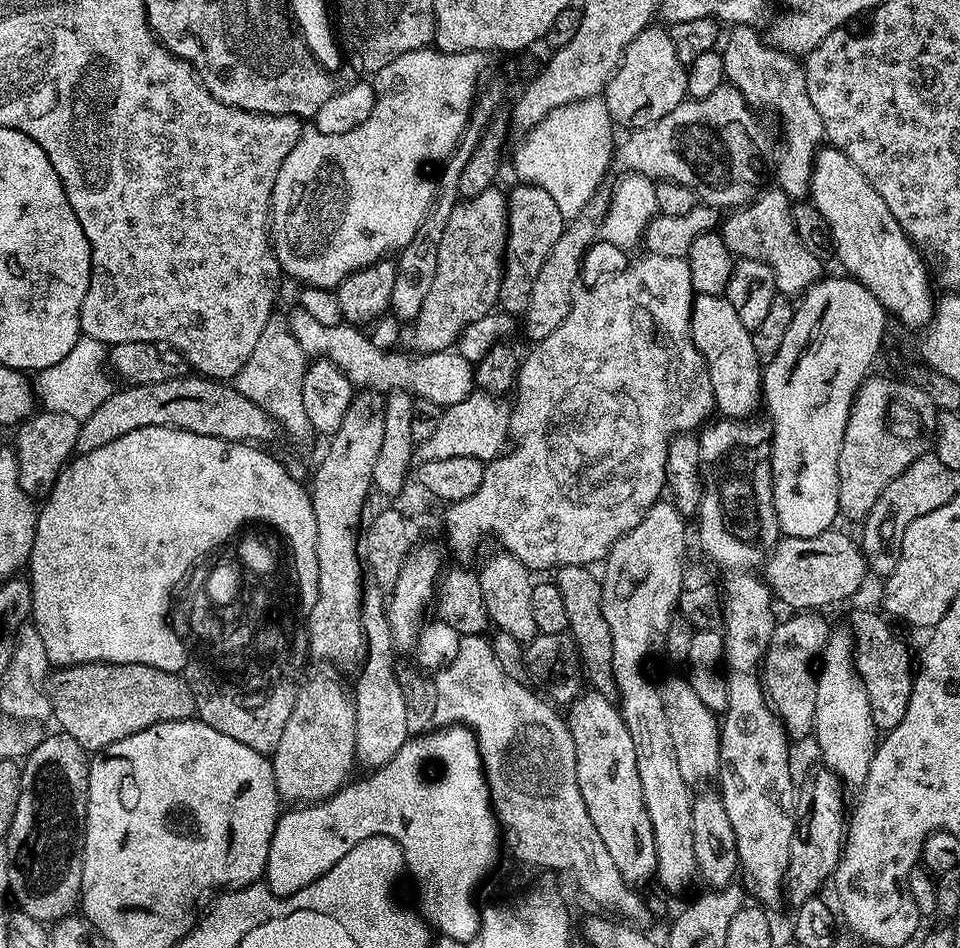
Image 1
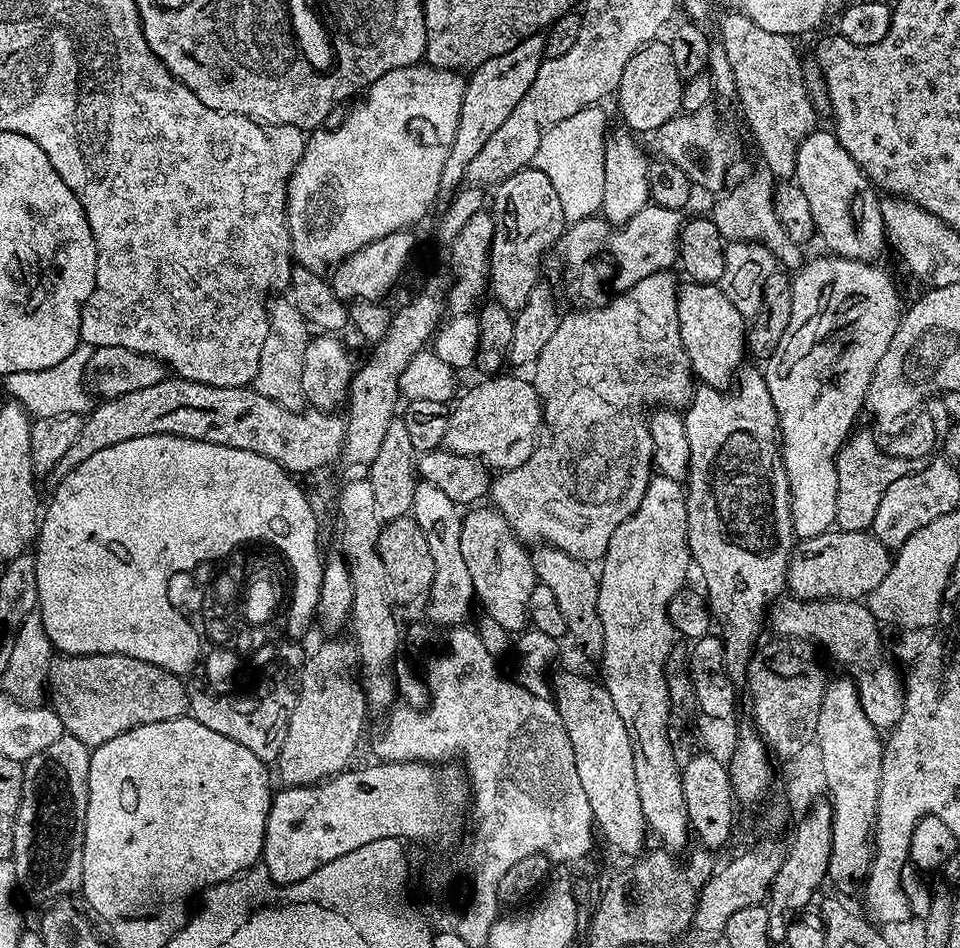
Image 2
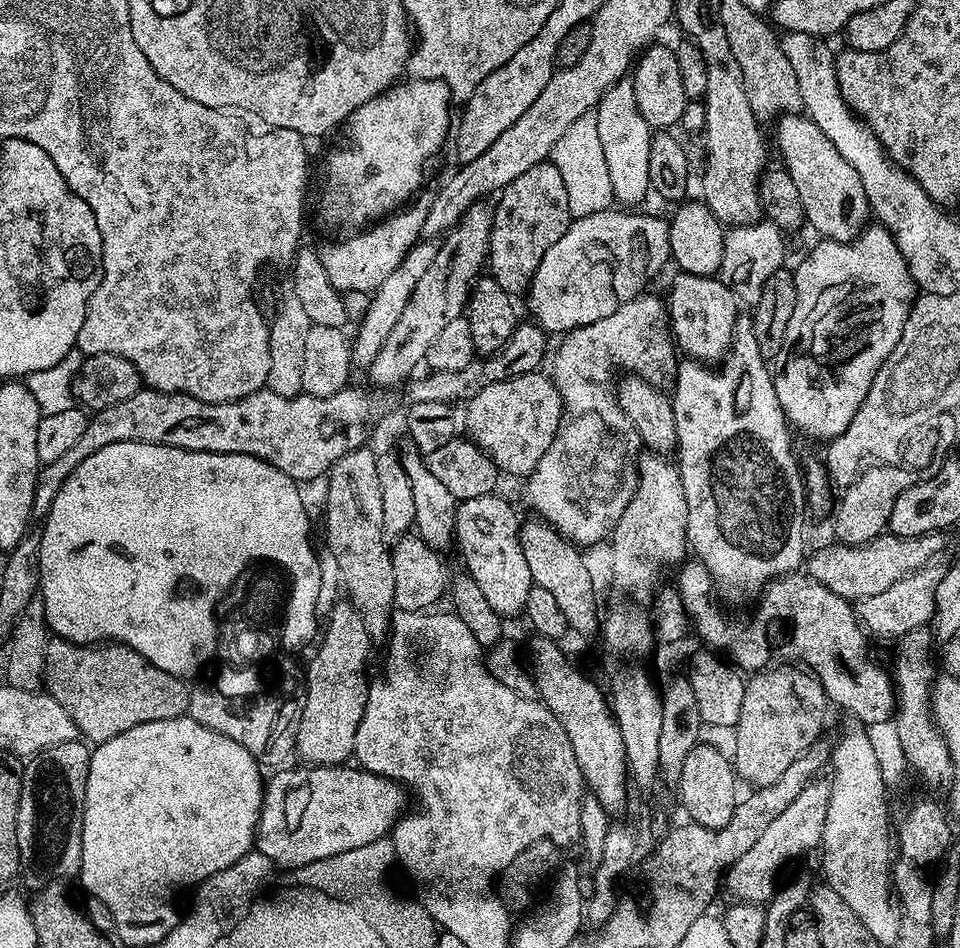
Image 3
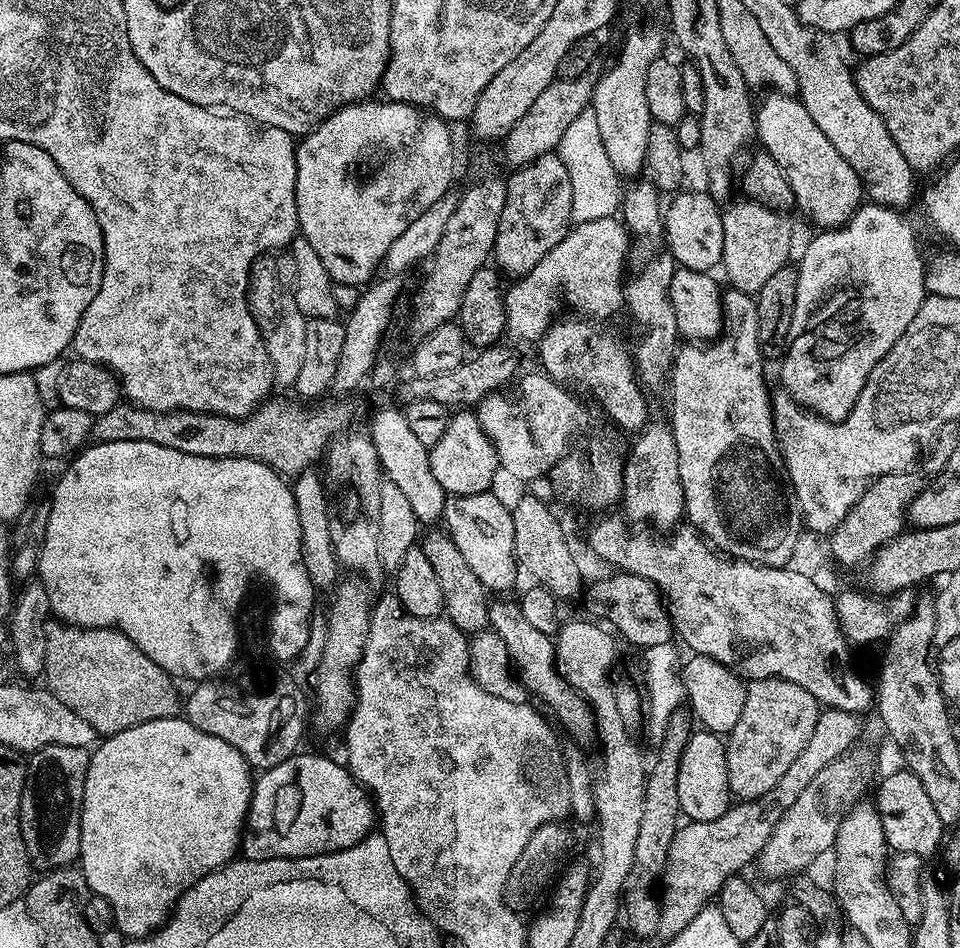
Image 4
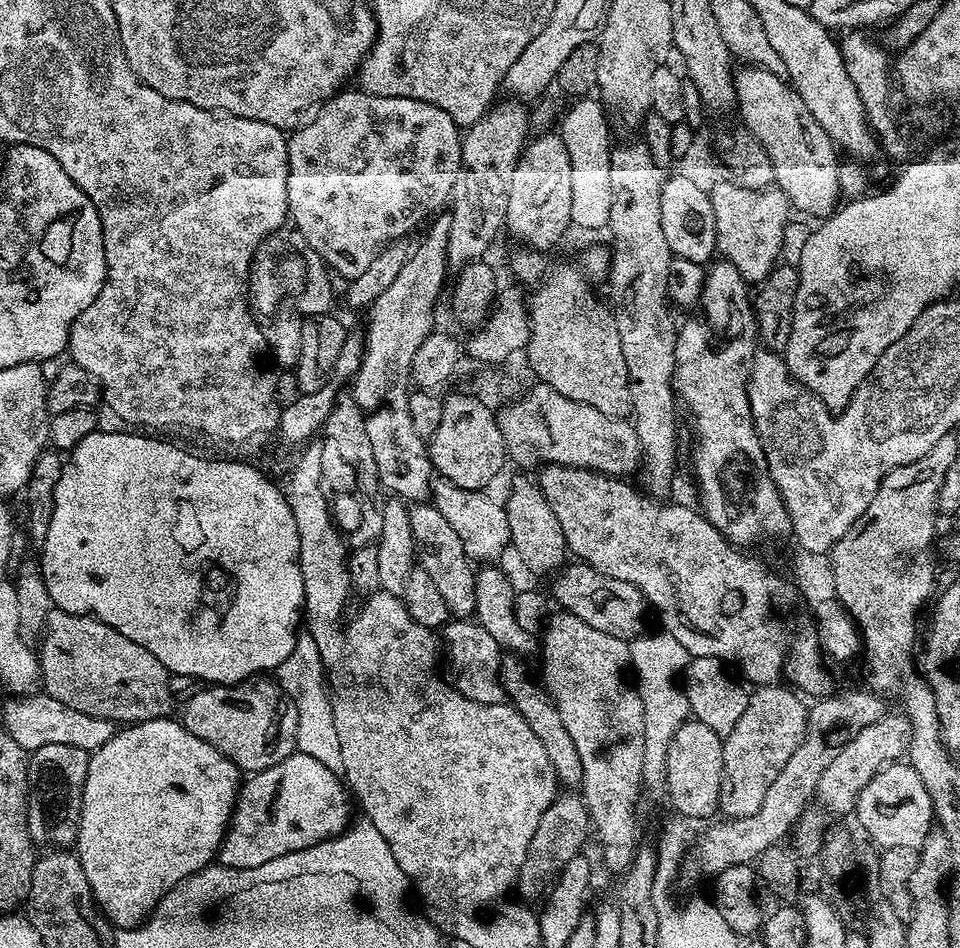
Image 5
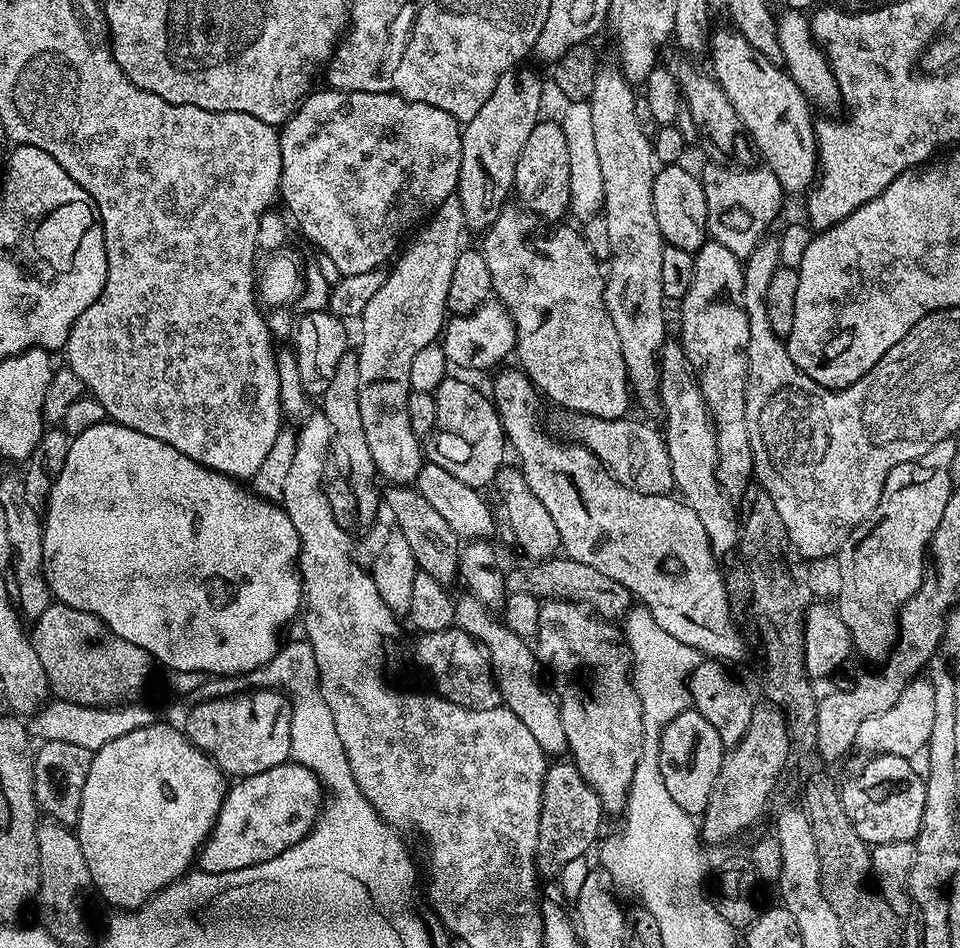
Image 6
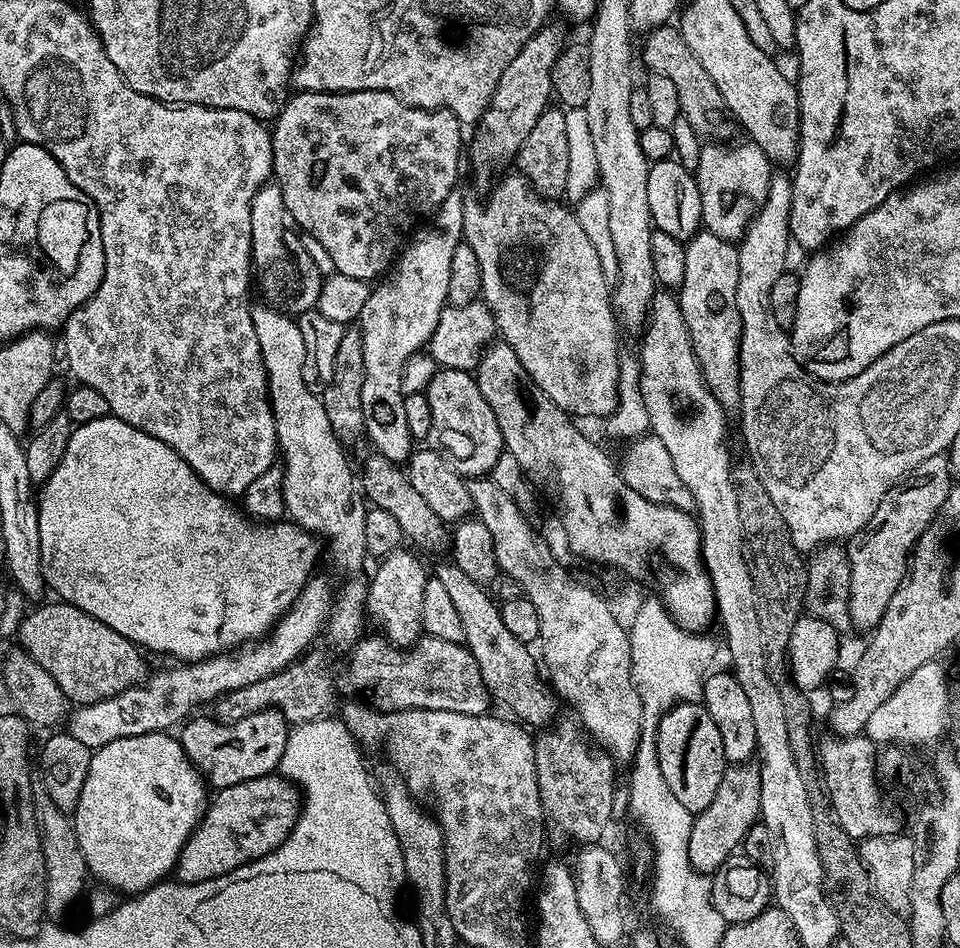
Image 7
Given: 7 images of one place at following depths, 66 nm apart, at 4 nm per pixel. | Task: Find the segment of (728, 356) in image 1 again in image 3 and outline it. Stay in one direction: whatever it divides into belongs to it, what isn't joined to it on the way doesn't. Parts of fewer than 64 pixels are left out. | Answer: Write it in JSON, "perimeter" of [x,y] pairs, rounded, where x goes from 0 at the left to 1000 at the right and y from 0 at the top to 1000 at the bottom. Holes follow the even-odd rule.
{"perimeter":[[[708,287],[705,292],[694,316],[698,345],[707,370],[730,382],[753,381],[767,357],[769,318],[766,310],[746,291]]]}

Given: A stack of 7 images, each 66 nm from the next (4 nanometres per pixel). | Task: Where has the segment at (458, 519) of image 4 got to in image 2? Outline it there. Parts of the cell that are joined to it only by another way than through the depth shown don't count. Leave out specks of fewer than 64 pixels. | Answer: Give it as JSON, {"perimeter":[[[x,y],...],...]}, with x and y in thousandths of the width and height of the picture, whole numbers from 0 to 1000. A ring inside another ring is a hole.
{"perimeter":[[[496,534],[492,537],[489,537],[484,544],[481,546],[482,555],[481,555],[481,563],[479,566],[481,568],[481,586],[485,592],[486,600],[490,601],[491,613],[495,616],[495,622],[497,632],[499,636],[502,635],[505,646],[505,649],[515,652],[517,656],[524,664],[528,665],[530,669],[541,669],[549,664],[551,659],[551,637],[552,637],[552,629],[555,627],[556,618],[559,616],[558,610],[558,599],[555,597],[553,583],[549,580],[549,577],[545,574],[545,571],[541,570],[538,565],[538,562],[534,560],[533,556],[526,549],[526,544],[520,540],[520,537],[517,537],[513,534],[507,534],[508,536],[500,536],[504,534]]]}

